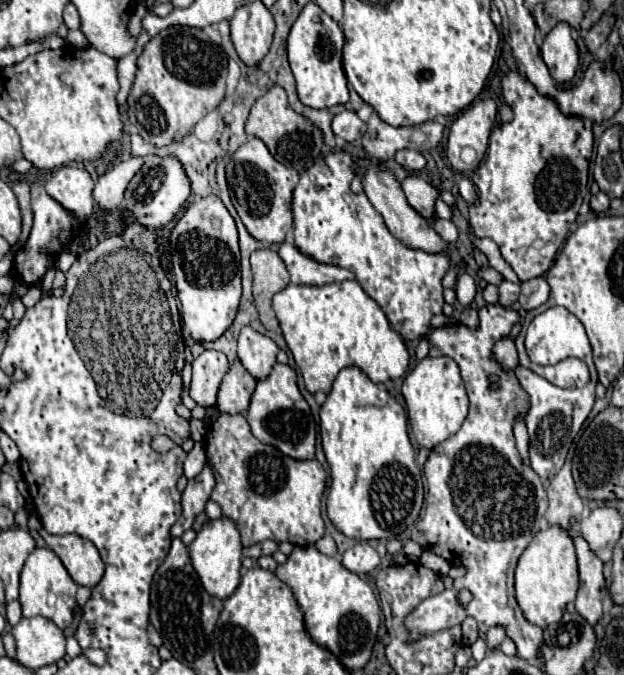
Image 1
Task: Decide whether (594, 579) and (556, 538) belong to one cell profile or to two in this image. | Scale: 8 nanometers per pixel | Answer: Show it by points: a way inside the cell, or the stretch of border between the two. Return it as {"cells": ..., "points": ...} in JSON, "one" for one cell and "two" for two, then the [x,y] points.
{"cells":"two","points":[[568,531],[569,537],[572,538],[572,542],[575,546],[579,572],[579,588],[574,603]]}

